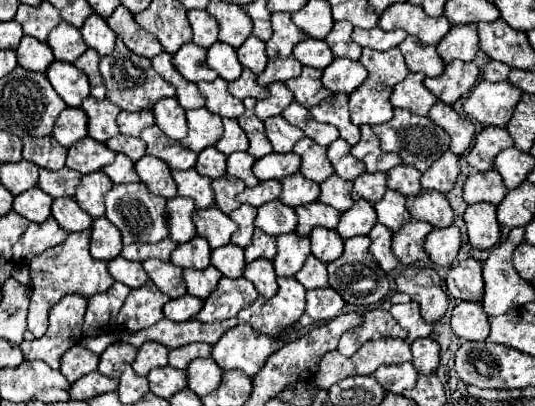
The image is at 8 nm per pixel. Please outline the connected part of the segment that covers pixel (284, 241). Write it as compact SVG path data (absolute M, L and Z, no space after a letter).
M287 233L287 235L279 235L277 237L277 255L273 259L273 265L275 265L275 273L279 277L291 277L295 275L307 255L311 253L309 249L309 237L299 237L295 233Z

